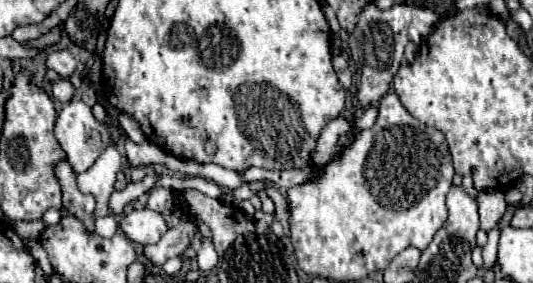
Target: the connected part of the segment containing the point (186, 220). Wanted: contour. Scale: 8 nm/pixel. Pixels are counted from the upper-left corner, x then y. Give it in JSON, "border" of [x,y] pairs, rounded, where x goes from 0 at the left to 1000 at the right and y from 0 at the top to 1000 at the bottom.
{"border":[[[343,767],[336,795],[321,802],[298,859],[291,866],[276,866],[272,873],[272,908],[291,929],[291,936],[306,936],[313,915],[321,908],[332,908],[332,901],[343,901],[347,880],[358,866],[358,852],[366,845],[366,823],[370,823],[370,795],[366,795],[366,774],[362,767]]]}

